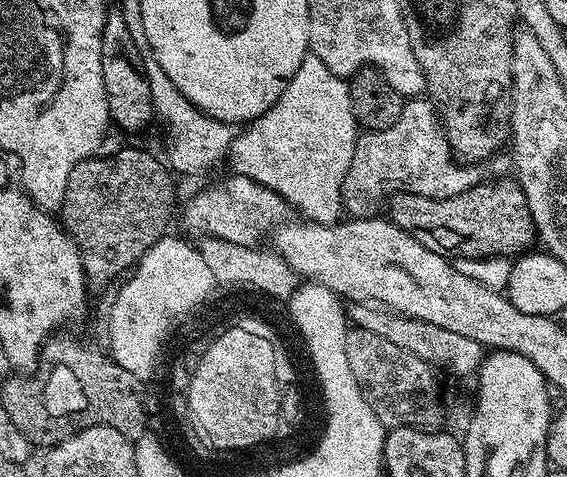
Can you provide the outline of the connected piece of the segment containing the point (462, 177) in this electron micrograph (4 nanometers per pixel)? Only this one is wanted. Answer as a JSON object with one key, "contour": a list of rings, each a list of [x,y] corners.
{"contour":[[[409,99],[406,100],[399,119],[395,119],[391,127],[374,133],[365,131],[358,136],[354,159],[347,168],[346,177],[342,181],[341,201],[344,205],[344,212],[349,213],[350,218],[372,217],[380,210],[377,208],[380,205],[382,208],[394,193],[414,193],[435,199],[463,195],[463,191],[482,184],[481,169],[480,164],[466,165],[454,157],[449,141],[445,137],[445,129],[441,126],[441,118],[438,117],[432,101]]]}

